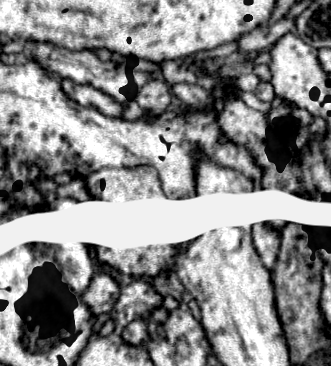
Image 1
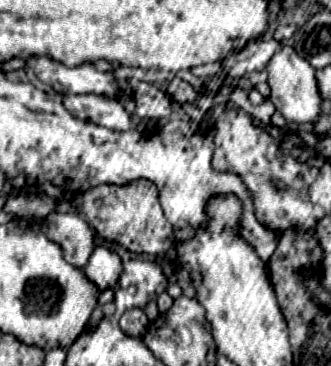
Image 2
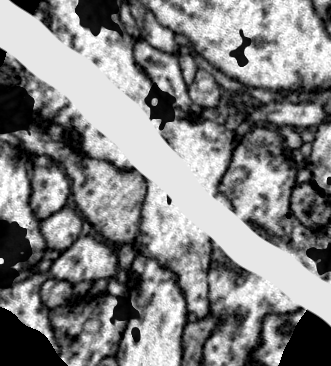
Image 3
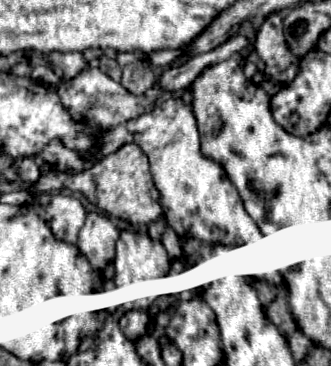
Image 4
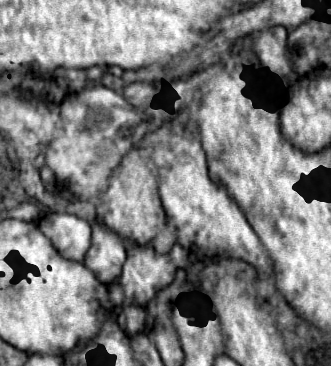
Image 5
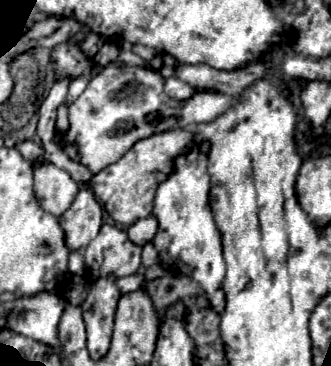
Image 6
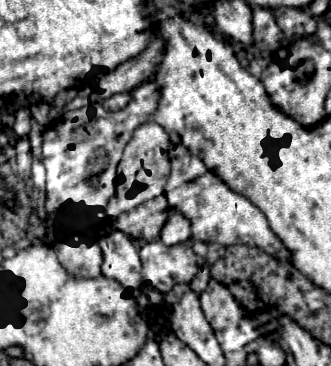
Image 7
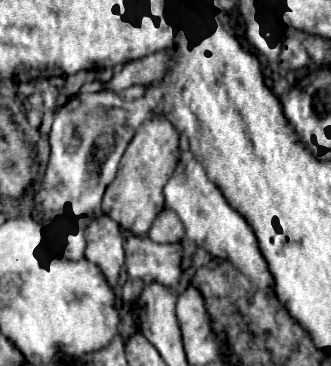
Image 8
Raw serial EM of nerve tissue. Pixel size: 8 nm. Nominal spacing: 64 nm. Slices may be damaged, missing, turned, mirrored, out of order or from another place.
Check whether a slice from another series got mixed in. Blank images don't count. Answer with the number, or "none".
none

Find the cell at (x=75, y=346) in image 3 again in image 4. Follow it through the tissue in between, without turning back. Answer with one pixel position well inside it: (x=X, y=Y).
(x=194, y=329)

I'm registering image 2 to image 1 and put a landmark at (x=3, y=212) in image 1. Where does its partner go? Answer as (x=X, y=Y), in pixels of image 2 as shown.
(x=3, y=223)

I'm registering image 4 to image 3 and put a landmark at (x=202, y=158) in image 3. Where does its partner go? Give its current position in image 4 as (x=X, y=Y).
(x=174, y=137)

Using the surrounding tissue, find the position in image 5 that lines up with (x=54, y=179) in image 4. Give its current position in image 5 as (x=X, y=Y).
(x=59, y=194)

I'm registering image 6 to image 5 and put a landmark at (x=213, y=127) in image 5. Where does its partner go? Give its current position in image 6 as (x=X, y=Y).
(x=232, y=153)

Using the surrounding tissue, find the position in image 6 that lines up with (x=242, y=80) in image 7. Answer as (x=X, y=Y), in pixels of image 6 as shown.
(x=289, y=147)

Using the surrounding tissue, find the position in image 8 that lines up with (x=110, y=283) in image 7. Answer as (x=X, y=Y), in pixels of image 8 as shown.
(x=91, y=269)

